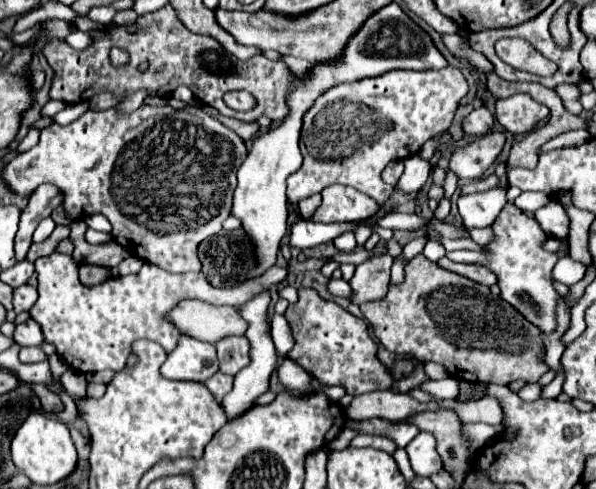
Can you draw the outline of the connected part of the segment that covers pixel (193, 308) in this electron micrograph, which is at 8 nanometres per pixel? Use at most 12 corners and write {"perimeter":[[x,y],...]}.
{"perimeter":[[180,301],[168,315],[186,335],[216,343],[244,335],[236,307]]}

